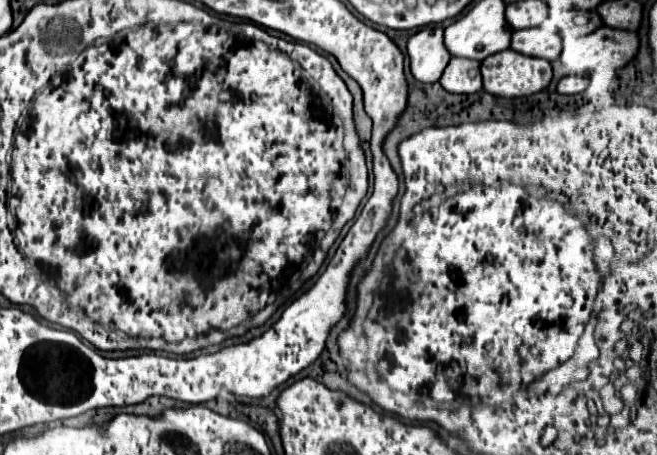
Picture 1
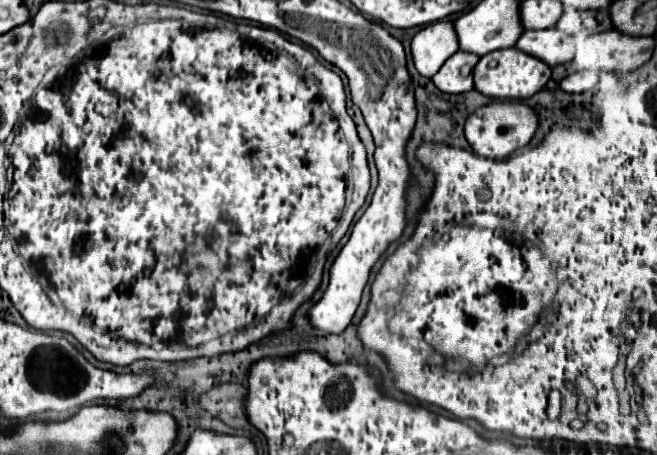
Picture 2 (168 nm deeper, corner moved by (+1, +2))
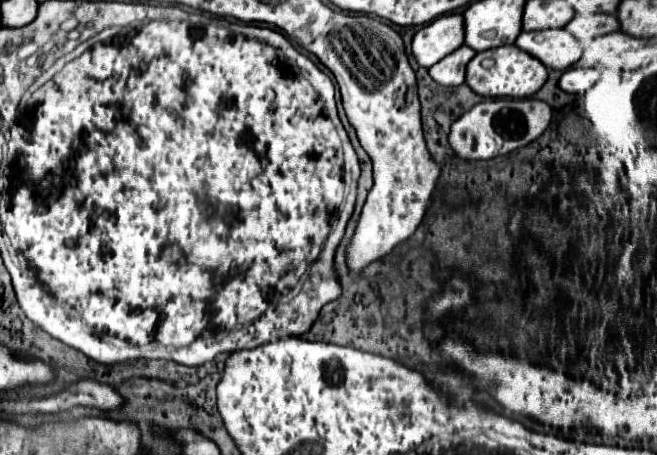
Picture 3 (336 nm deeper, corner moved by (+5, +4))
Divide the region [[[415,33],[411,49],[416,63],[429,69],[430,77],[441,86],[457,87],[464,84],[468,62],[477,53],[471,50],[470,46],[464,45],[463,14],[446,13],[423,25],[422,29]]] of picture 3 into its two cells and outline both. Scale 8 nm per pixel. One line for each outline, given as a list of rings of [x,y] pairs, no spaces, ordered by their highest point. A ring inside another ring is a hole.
[[[446,13],[415,33],[411,45],[413,58],[423,68],[430,69],[464,45],[463,14]]]
[[[460,46],[458,50],[454,50],[454,52],[442,58],[440,62],[436,62],[434,66],[430,67],[430,77],[441,86],[460,86],[465,83],[468,62],[470,62],[476,54],[475,50],[471,50],[470,46]]]

